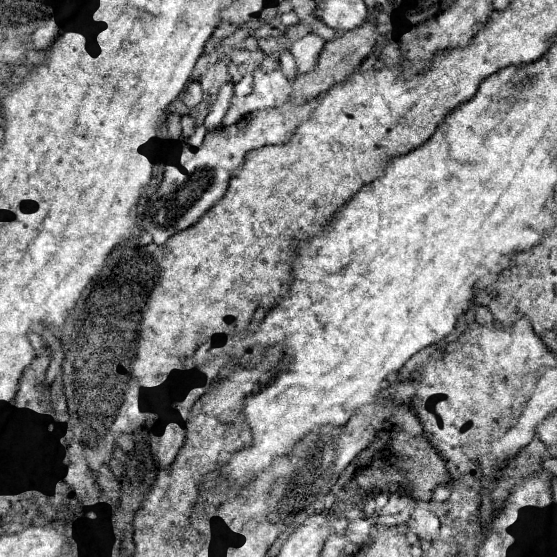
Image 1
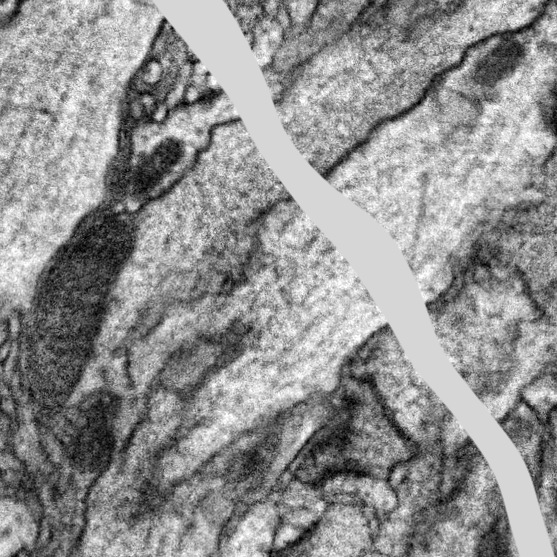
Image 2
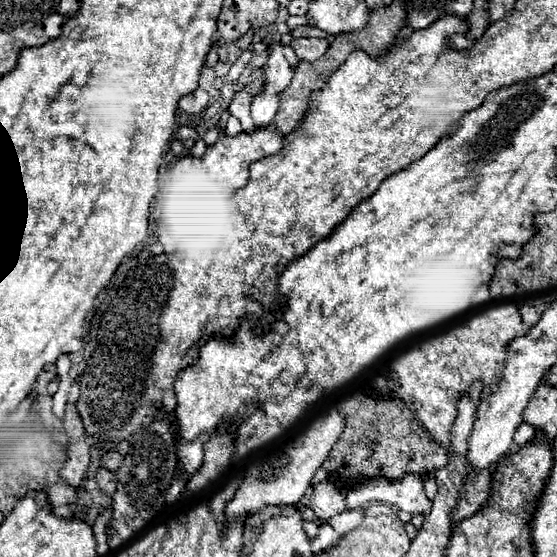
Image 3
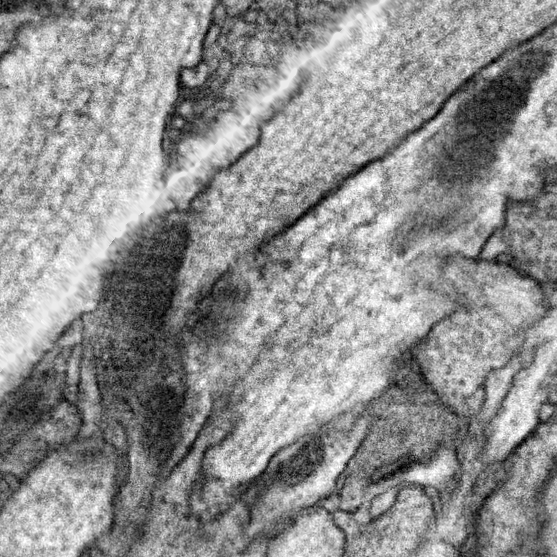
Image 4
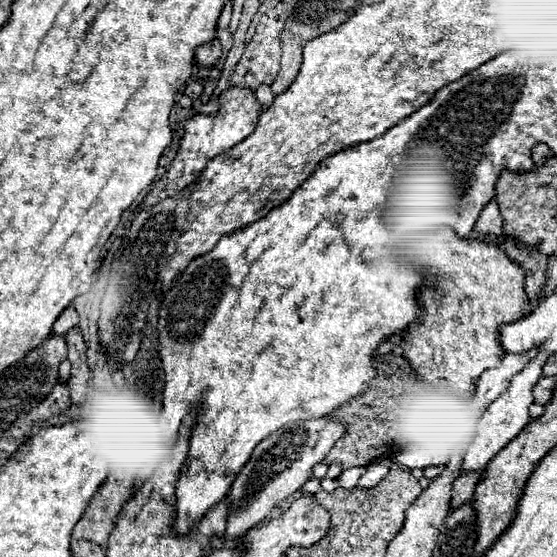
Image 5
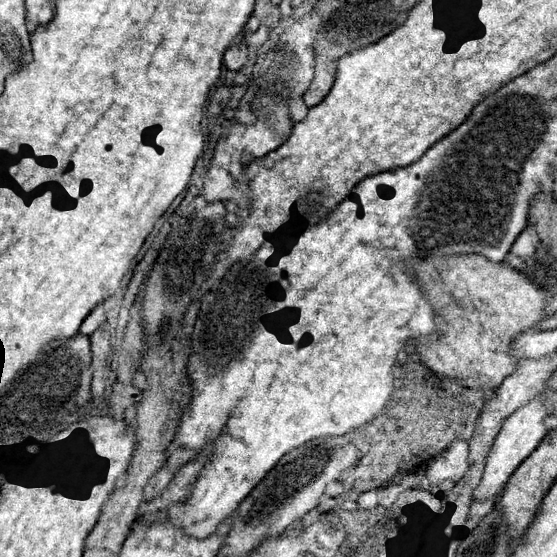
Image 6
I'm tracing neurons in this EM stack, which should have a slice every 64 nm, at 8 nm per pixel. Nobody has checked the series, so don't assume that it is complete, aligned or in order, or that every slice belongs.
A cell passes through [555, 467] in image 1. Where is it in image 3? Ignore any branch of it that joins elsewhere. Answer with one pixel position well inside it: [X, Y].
[526, 434]

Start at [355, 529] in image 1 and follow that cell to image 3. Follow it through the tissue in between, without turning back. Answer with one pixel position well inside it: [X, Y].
[328, 499]

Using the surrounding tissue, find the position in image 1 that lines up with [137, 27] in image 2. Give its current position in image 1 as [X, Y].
[179, 48]

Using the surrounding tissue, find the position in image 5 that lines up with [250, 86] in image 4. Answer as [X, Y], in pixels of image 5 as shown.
[259, 62]

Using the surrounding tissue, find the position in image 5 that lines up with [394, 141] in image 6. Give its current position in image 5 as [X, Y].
[356, 121]

